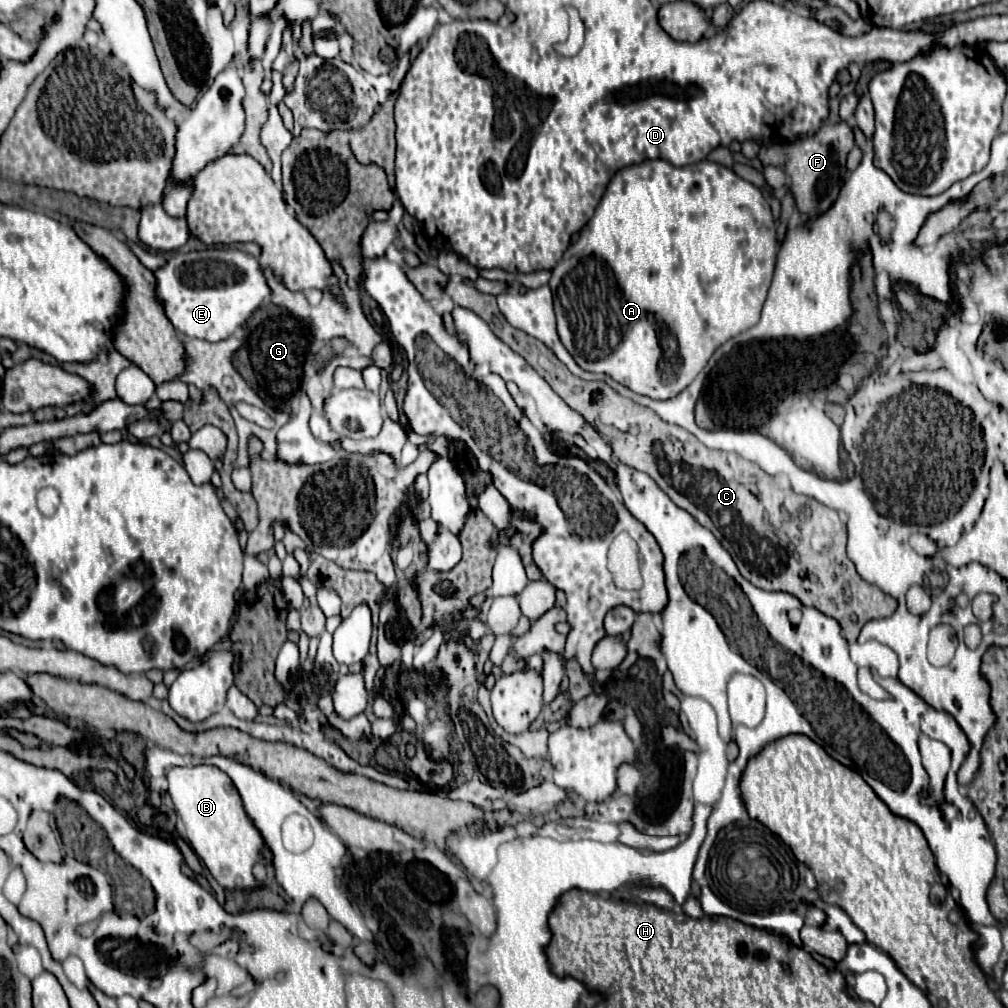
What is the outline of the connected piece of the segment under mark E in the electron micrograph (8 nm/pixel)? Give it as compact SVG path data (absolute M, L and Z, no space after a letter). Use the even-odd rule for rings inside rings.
M205 249L205 251L175 253L175 255L169 255L165 265L153 271L153 275L155 275L155 295L159 303L163 303L163 311L167 319L177 329L177 333L193 339L221 341L231 335L239 335L243 345L245 319L271 295L271 289L263 279L263 271L259 269L257 259L237 249Z

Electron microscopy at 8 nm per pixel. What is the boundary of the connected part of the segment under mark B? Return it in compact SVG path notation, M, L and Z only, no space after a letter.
M213 765L173 767L167 773L169 795L177 813L176 834L188 841L193 851L203 859L209 873L221 887L227 889L253 889L259 887L251 869L259 857L267 863L267 883L273 883L271 855L263 851L261 833L251 825L241 797L227 773Z

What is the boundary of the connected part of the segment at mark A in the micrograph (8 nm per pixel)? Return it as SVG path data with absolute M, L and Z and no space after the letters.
M665 159L643 161L641 165L627 167L613 177L591 221L579 233L579 239L567 249L559 265L553 267L549 287L553 291L553 301L555 301L557 333L561 337L561 343L573 355L573 359L581 369L607 373L621 385L633 389L635 393L649 395L653 399L675 397L697 377L697 373L705 367L705 363L709 361L709 357L719 345L723 345L725 341L743 333L745 329L753 327L759 321L761 309L773 279L775 255L777 255L777 227L775 227L769 199L763 195L759 187L735 175L729 167L723 167L711 161L699 161L687 167L673 167Z

